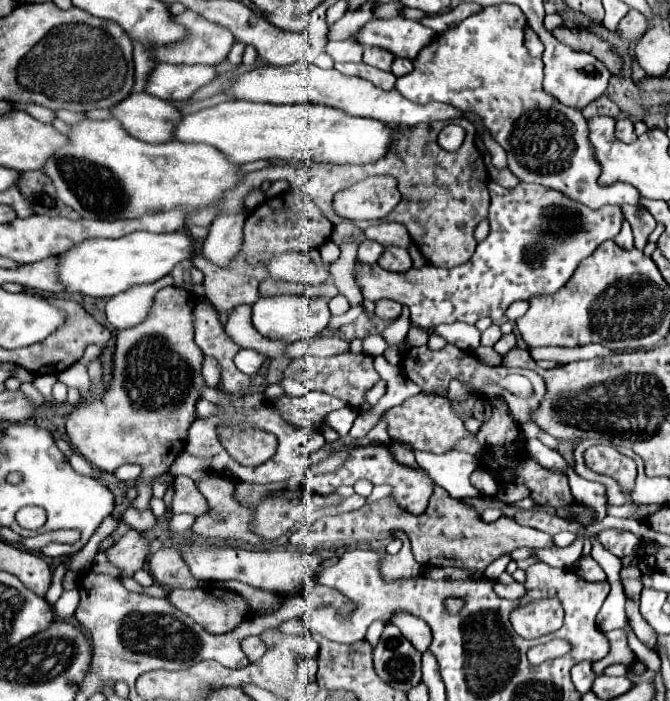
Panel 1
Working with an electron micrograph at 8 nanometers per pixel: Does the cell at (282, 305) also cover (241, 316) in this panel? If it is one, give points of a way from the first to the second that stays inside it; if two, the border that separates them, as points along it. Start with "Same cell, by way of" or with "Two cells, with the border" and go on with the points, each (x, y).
Two cells, with the border (251, 305), (252, 323), (253, 326), (257, 329), (257, 332), (261, 334), (262, 337), (268, 338), (269, 340), (281, 341), (289, 344)

